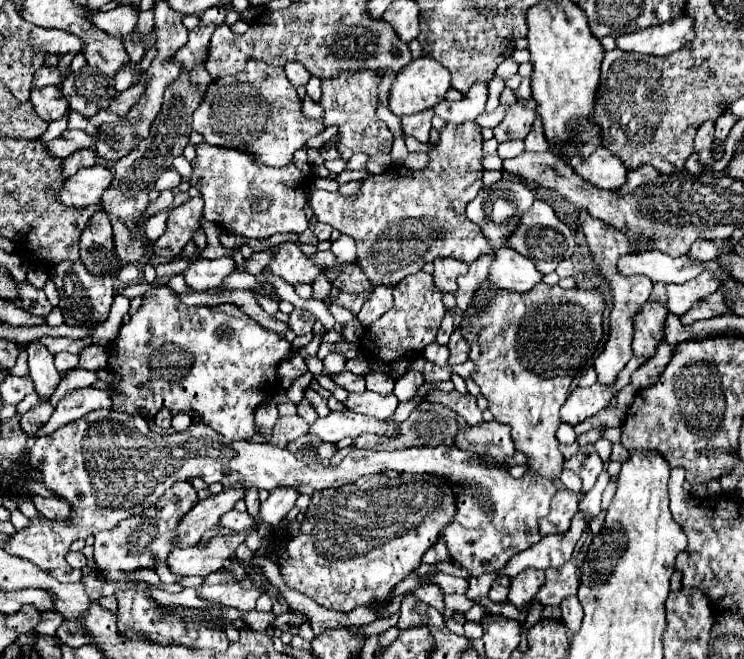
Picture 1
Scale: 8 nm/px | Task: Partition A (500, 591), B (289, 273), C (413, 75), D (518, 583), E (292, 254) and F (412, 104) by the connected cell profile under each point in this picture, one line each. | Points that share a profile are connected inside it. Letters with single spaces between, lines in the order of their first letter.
A
B E
C F
D

